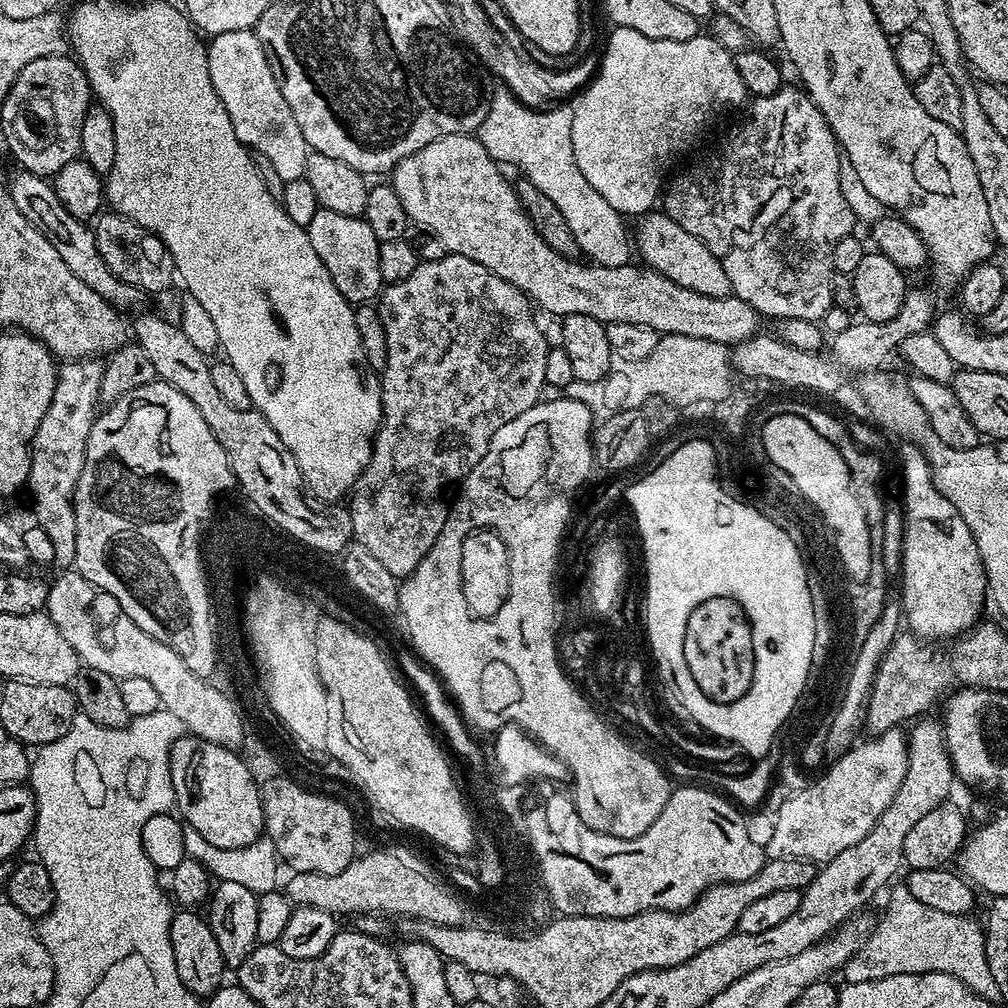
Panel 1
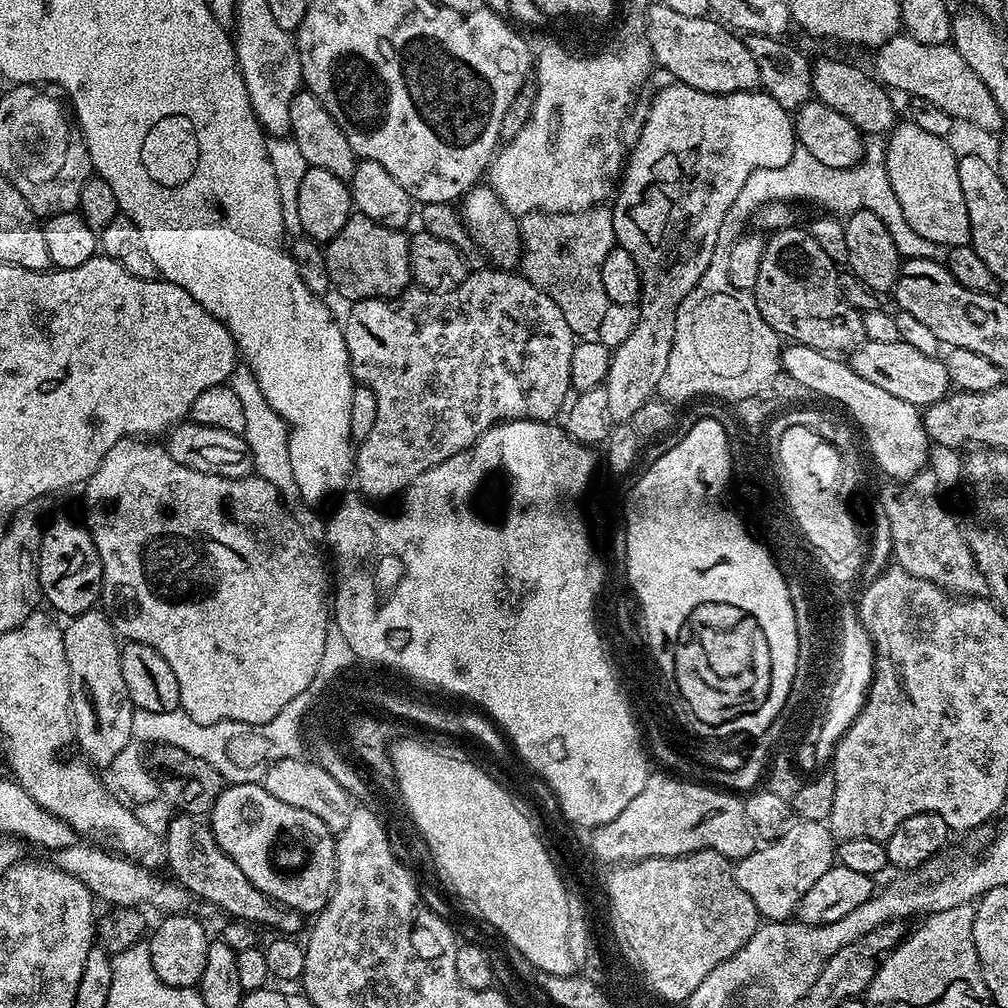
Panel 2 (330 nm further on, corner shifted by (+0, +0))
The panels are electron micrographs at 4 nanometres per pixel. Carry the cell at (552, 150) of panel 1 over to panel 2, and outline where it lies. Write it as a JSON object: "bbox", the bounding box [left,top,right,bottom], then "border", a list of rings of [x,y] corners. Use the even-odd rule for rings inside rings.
{"bbox":[518,208,616,335],"border":[[[602,208],[568,213],[528,212],[519,217],[518,223],[522,249],[520,268],[523,275],[532,284],[536,284],[547,292],[562,312],[573,335],[593,335],[599,323],[602,322],[609,305],[606,292],[601,286],[601,268],[606,260],[606,255],[616,244],[611,213]]]}

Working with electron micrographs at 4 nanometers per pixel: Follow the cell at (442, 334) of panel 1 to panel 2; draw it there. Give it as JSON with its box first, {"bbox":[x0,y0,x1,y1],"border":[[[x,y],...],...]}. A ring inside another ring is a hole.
{"bbox":[342,266,574,502],"border":[[[485,266],[479,270],[469,271],[468,277],[454,290],[449,292],[428,292],[424,288],[409,286],[398,296],[386,300],[358,300],[351,305],[348,317],[342,320],[344,341],[348,351],[348,364],[352,367],[352,378],[356,384],[364,384],[374,394],[378,404],[374,426],[365,440],[359,441],[354,452],[354,484],[365,497],[376,502],[384,502],[387,496],[399,497],[426,470],[430,470],[438,462],[446,462],[446,458],[454,458],[462,450],[472,447],[477,438],[496,424],[506,420],[542,420],[552,422],[561,415],[568,392],[572,388],[570,382],[570,354],[574,347],[574,335],[566,324],[562,312],[551,297],[523,274],[512,270],[497,270]]]}

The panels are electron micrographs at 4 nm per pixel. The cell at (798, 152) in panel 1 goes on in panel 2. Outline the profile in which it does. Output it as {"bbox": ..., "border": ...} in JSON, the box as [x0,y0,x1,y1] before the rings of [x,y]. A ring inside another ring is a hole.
{"bbox":[754,227,866,354],"border":[[[803,227],[781,228],[767,237],[754,295],[764,321],[785,341],[805,344],[815,352],[848,354],[859,348],[866,339],[863,315],[844,303],[840,295],[837,265],[830,258],[826,258],[826,254],[822,254],[822,246],[818,246],[818,242],[814,242],[814,238]]]}

